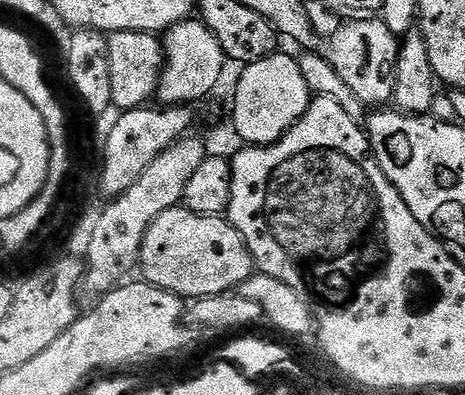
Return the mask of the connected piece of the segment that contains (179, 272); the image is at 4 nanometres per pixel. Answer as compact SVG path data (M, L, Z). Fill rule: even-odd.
M181 205L162 212L152 222L140 250L138 271L144 274L143 282L195 301L223 291L235 292L254 274L254 264L246 241L227 218L202 217Z

